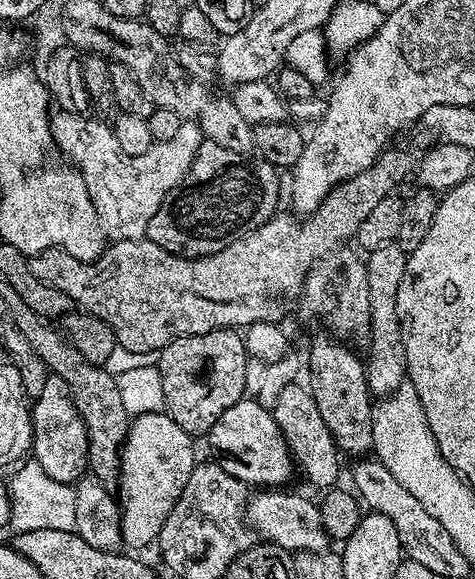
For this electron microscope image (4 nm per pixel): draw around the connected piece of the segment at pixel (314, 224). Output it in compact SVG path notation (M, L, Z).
M384 148L372 165L357 175L334 185L329 195L307 216L300 219L290 212L276 212L266 220L233 241L229 247L208 257L178 257L165 247L148 241L116 241L96 261L82 261L58 247L33 253L27 257L27 266L41 283L57 287L82 312L101 319L113 331L115 344L127 353L158 354L170 341L189 335L205 335L214 329L246 327L253 323L283 323L290 313L296 312L303 284L311 268L323 258L331 256L347 240L358 234L361 223L381 199L396 192L395 185L412 176L417 161L403 149Z

